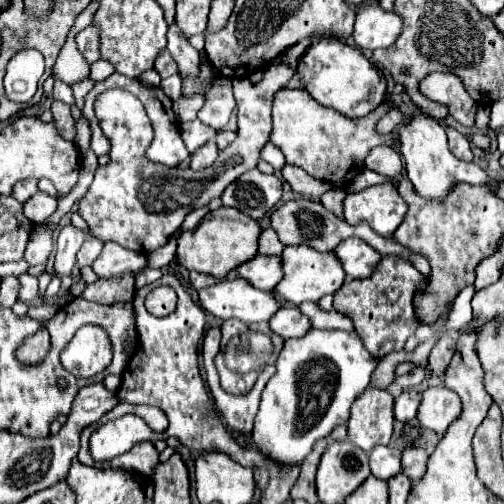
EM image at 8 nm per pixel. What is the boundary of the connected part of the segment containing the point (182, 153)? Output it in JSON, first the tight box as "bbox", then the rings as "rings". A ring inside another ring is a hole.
{"bbox":[82,72,190,166],"rings":[[[114,72],[114,74],[108,76],[106,80],[98,82],[98,84],[90,90],[90,94],[86,96],[86,104],[84,104],[84,108],[82,108],[82,116],[88,118],[88,122],[90,122],[90,130],[92,130],[90,148],[94,150],[96,156],[109,153],[109,140],[102,134],[102,130],[100,130],[100,126],[98,126],[98,120],[94,118],[94,98],[96,98],[100,92],[104,92],[106,88],[110,88],[110,86],[122,86],[122,88],[126,88],[128,92],[134,92],[134,96],[138,96],[138,98],[142,100],[142,104],[144,104],[144,108],[146,108],[146,114],[148,114],[148,118],[152,120],[152,128],[154,128],[154,140],[152,140],[152,144],[150,144],[148,150],[146,150],[146,158],[148,158],[148,160],[158,162],[158,164],[164,164],[164,166],[178,166],[182,160],[186,160],[186,158],[190,156],[186,144],[184,144],[182,138],[180,138],[180,128],[178,128],[178,120],[176,120],[174,110],[172,110],[172,100],[170,100],[160,88],[144,86],[144,84],[140,84],[138,80],[130,80],[128,76],[122,76],[122,74],[118,74],[118,72]]]}

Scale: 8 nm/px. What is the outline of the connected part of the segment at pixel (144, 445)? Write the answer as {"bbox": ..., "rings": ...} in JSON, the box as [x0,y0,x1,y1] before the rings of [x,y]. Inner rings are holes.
{"bbox":[122,442,160,476],"rings":[[[138,442],[130,452],[126,452],[122,458],[124,468],[132,468],[134,472],[148,472],[148,476],[154,474],[154,468],[160,464],[160,454],[156,448],[152,448],[152,442]]]}

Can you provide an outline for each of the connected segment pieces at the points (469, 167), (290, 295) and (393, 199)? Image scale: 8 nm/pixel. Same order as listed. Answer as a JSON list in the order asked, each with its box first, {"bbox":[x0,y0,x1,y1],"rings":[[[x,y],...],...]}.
[{"bbox":[398,114,494,198],"rings":[[[414,114],[406,124],[398,128],[398,142],[400,142],[400,154],[406,162],[406,172],[410,182],[414,184],[414,190],[424,196],[424,198],[444,198],[448,190],[454,184],[466,182],[472,186],[482,186],[482,184],[494,184],[494,180],[474,162],[464,162],[458,160],[450,150],[448,150],[448,140],[442,124],[432,118],[430,114]]]},{"bbox":[274,244,346,306],"rings":[[[306,244],[284,248],[282,270],[284,270],[284,278],[282,282],[278,282],[274,292],[278,294],[278,298],[282,298],[284,302],[292,302],[294,306],[300,306],[306,300],[316,302],[322,296],[336,292],[344,284],[344,276],[346,276],[338,258],[332,252],[318,252]]]},{"bbox":[344,184,406,238],"rings":[[[374,184],[360,192],[348,192],[344,198],[344,218],[348,224],[368,222],[370,228],[390,238],[406,214],[406,202],[392,184]]]}]

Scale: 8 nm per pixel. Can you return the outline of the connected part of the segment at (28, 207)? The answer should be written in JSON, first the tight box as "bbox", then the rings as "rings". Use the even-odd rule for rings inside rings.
{"bbox":[24,192,56,224],"rings":[[[36,192],[26,204],[24,204],[24,216],[34,222],[34,224],[40,224],[44,222],[54,210],[56,210],[56,198],[54,196],[48,196],[44,192]]]}

